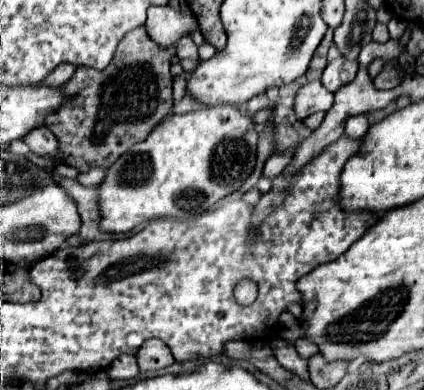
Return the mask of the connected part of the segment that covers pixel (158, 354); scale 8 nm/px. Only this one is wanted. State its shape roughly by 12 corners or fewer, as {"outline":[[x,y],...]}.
{"outline":[[150,339],[136,353],[142,373],[174,363],[160,339]]}

